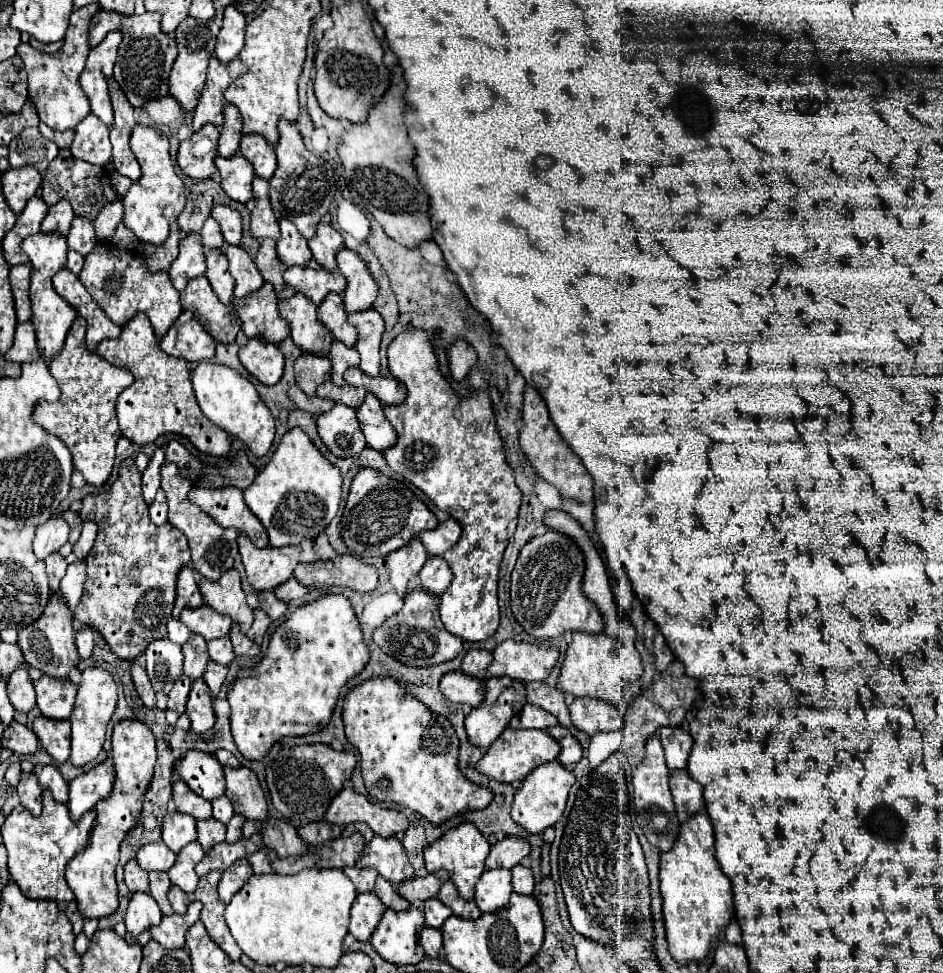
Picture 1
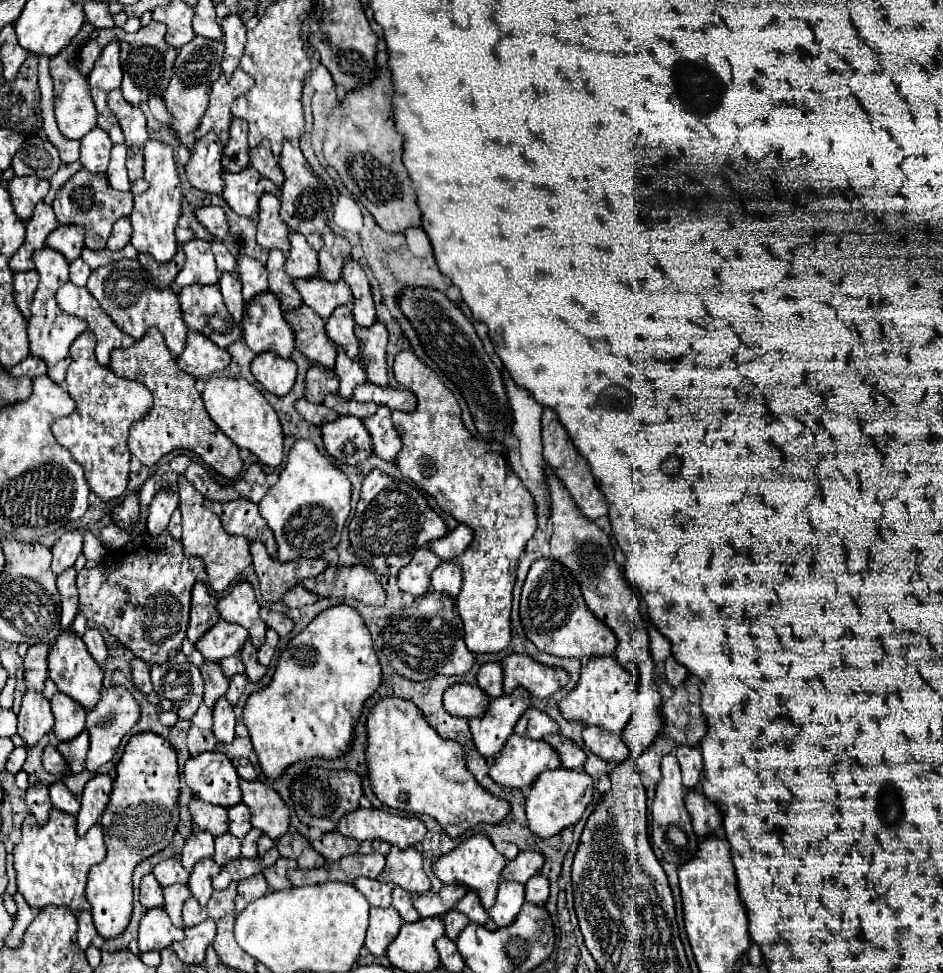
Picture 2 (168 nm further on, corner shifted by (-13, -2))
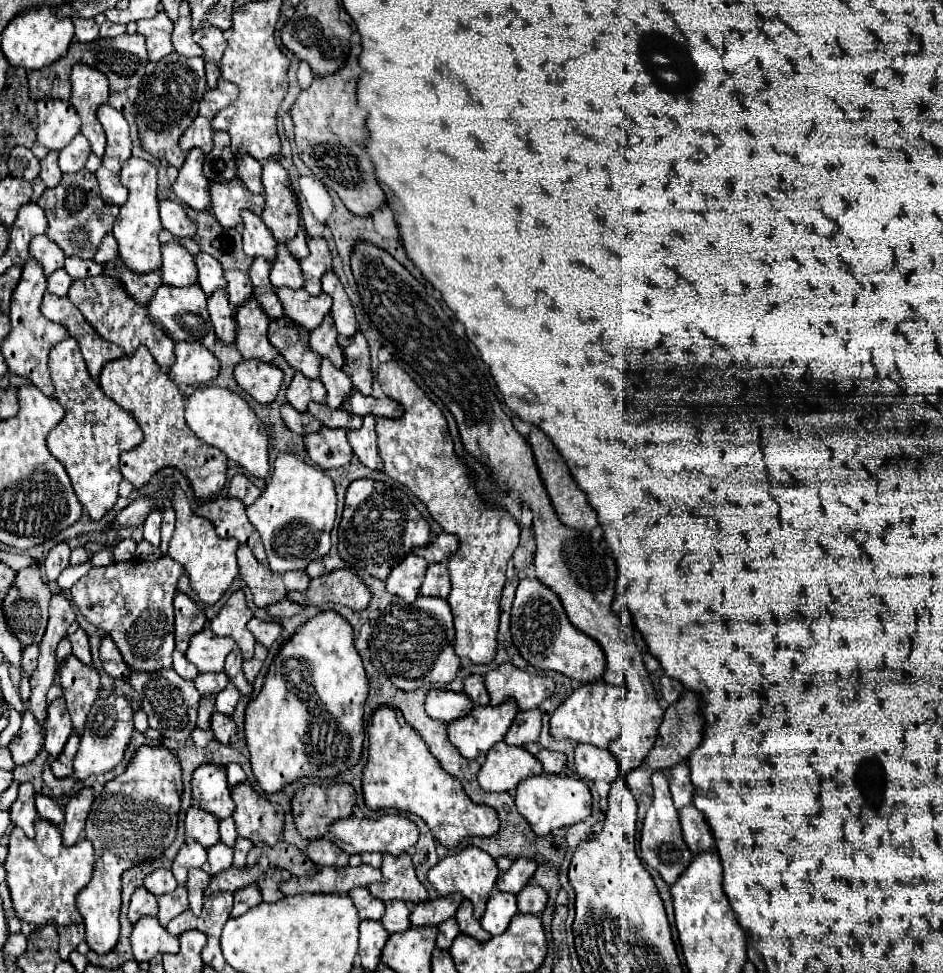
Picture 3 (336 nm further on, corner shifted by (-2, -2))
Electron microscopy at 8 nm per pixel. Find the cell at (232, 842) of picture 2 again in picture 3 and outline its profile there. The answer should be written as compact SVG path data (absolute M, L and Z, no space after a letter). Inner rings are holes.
M221 841L215 843L213 847L207 849L207 853L209 853L209 857L207 857L205 865L201 867L205 873L217 875L217 873L221 873L223 869L229 869L229 867L231 867L231 861L233 861L233 849L227 847L225 843L221 843Z

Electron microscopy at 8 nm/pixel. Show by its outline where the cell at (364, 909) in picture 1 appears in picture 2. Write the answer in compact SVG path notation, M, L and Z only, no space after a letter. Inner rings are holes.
M394 907L388 909L370 909L370 927L366 935L366 949L374 957L382 957L386 947L396 939L402 927L402 919Z

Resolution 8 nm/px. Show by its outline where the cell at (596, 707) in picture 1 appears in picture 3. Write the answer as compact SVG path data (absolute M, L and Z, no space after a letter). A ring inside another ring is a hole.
M587 743L575 745L575 771L583 779L605 779L609 783L619 775L615 757L607 749L599 749Z

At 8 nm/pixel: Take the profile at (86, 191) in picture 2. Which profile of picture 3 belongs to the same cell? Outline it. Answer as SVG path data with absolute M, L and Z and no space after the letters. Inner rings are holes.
M81 169L73 175L63 175L57 187L45 189L45 193L39 197L37 205L45 211L49 229L47 235L63 249L67 257L81 257L81 259L93 259L101 237L113 229L113 223L117 219L119 207L107 205L99 195L99 183L95 173Z

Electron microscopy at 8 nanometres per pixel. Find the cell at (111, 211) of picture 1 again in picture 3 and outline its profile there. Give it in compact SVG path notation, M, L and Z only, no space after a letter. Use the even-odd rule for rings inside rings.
M107 233L103 239L101 239L101 245L95 253L95 261L103 263L103 261L111 261L117 257L117 241L113 237L113 233Z

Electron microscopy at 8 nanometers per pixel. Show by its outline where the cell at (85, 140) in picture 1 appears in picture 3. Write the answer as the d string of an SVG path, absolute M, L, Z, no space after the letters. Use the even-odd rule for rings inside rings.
M77 133L73 141L61 151L59 155L59 167L63 173L77 173L85 167L87 159L91 155L91 145L85 135Z

